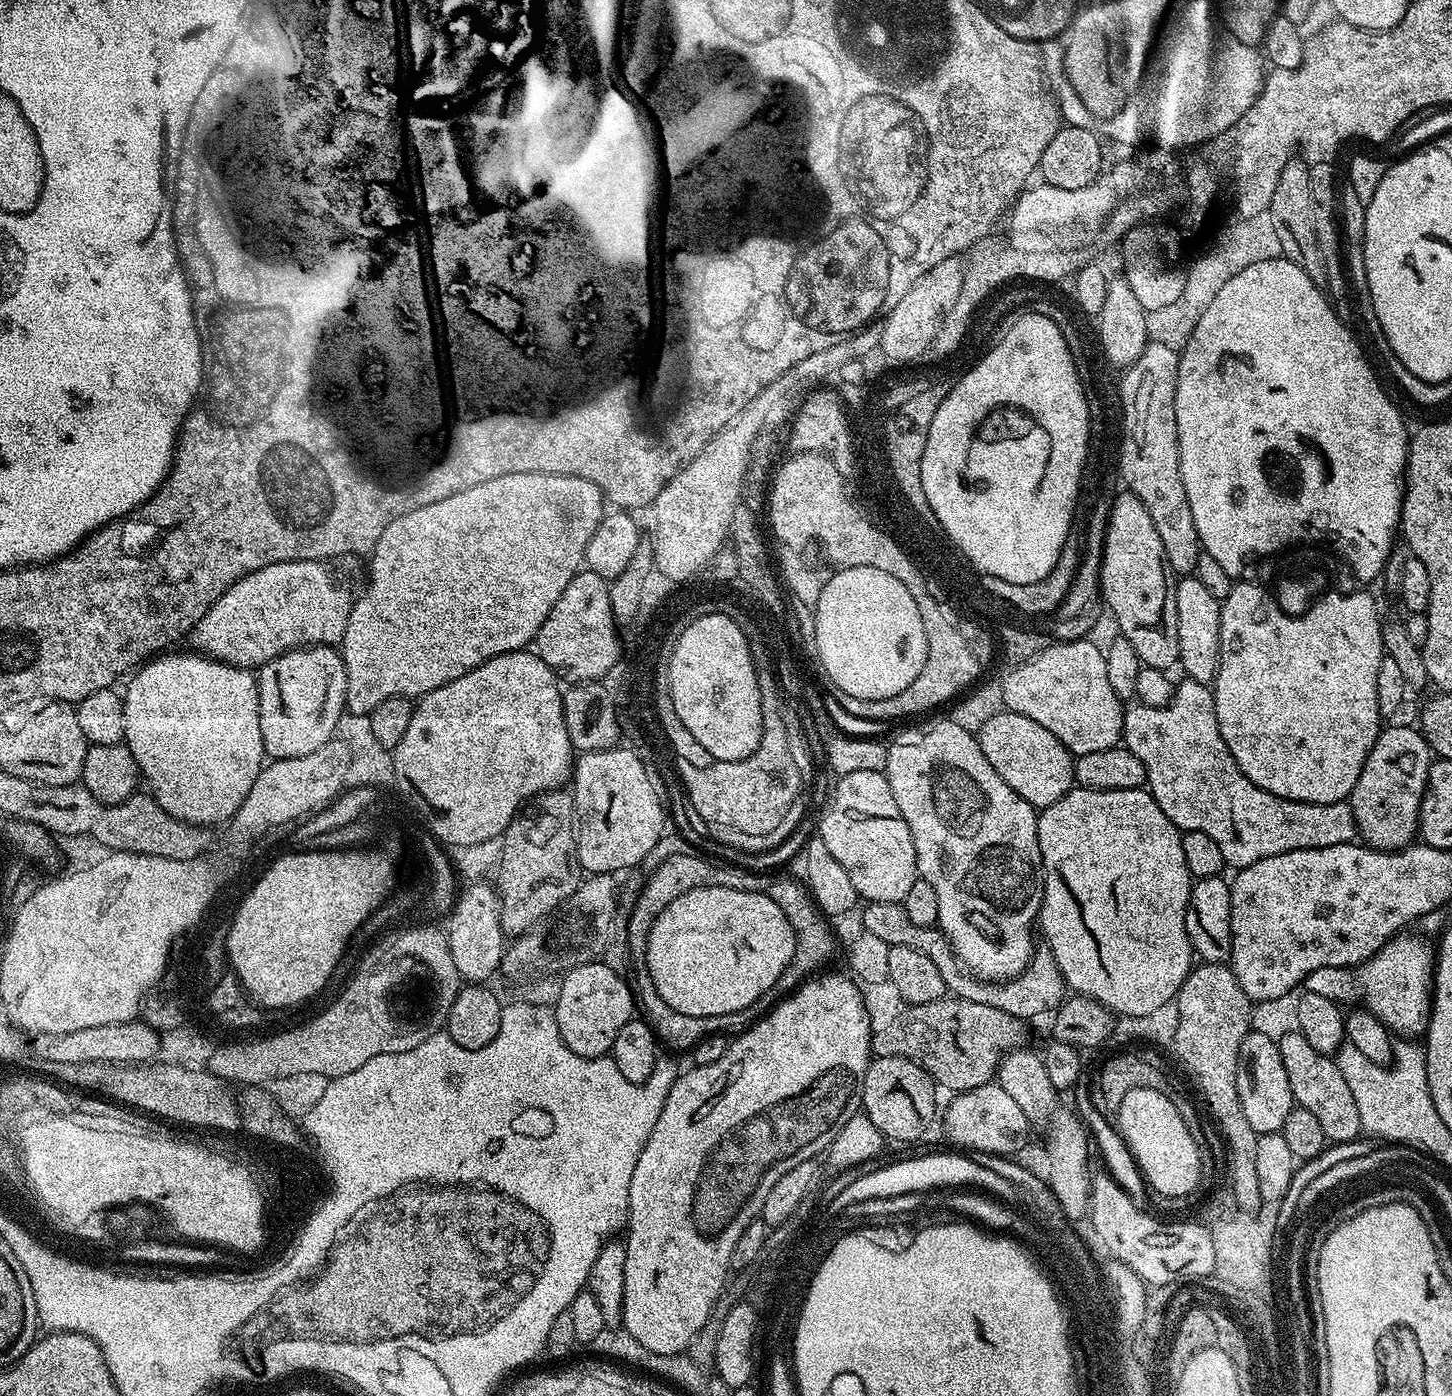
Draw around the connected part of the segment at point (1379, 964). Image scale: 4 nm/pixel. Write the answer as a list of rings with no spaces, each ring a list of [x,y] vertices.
[[[1397,934],[1392,937],[1391,940],[1385,942],[1380,949],[1369,960],[1363,960],[1362,963],[1357,964],[1354,968],[1335,968],[1334,966],[1326,966],[1325,968],[1319,968],[1310,973],[1310,975],[1304,979],[1303,987],[1307,991],[1313,992],[1314,994],[1322,994],[1322,998],[1330,998],[1335,1000],[1337,1004],[1341,1006],[1362,1006],[1370,1014],[1374,1015],[1385,1025],[1388,1032],[1392,1034],[1399,1034],[1404,1038],[1416,1038],[1427,1029],[1428,1027],[1428,1016],[1432,1013],[1432,990],[1434,987],[1434,948],[1427,944],[1423,940],[1425,937],[1420,936],[1408,936],[1409,934]]]

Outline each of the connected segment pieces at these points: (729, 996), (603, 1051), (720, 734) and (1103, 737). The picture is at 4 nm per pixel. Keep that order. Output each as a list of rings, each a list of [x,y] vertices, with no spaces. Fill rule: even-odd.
[[[706,886],[705,889],[690,890],[689,893],[682,894],[680,898],[670,902],[670,906],[662,911],[662,914],[654,922],[653,928],[649,931],[647,951],[642,956],[642,960],[648,963],[646,976],[652,980],[654,990],[662,996],[663,1002],[666,1002],[667,1006],[673,1007],[679,1014],[709,1017],[712,1015],[730,1015],[734,1014],[735,1011],[746,1010],[758,998],[761,998],[762,994],[774,986],[779,975],[794,958],[797,929],[792,928],[792,924],[788,921],[788,916],[784,911],[786,911],[785,905],[779,904],[774,898],[770,898],[766,892],[746,893],[744,890],[730,890],[721,886]]]
[[[604,963],[583,964],[563,973],[561,980],[564,981],[560,984],[560,990],[558,986],[558,991],[554,996],[554,1011],[558,1022],[558,1034],[562,1042],[570,1050],[574,1050],[574,1054],[582,1054],[582,1058],[591,1060],[611,1053],[614,1038],[618,1038],[618,1030],[622,1030],[622,1026],[626,1026],[626,1022],[634,1016],[632,1012],[632,1004],[634,1008],[633,989],[628,989],[627,982],[610,965]]]
[[[716,613],[690,622],[672,648],[668,668],[674,707],[695,746],[705,748],[713,761],[750,758],[762,738],[764,698],[751,648],[740,626]]]
[[[1085,638],[1049,643],[1046,650],[1025,664],[1009,667],[998,693],[1007,711],[1022,714],[1050,730],[1073,757],[1117,747],[1124,734],[1125,705],[1110,687],[1101,645],[1099,648],[1090,641]]]

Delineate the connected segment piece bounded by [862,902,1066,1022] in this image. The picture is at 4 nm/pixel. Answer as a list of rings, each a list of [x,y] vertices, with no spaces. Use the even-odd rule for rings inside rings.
[[[868,902],[863,905],[863,908],[862,917],[866,930],[875,937],[882,938],[882,941],[888,945],[910,946],[910,950],[918,950],[918,954],[926,954],[926,958],[930,958],[930,962],[938,966],[945,989],[951,995],[962,998],[966,1002],[982,1002],[982,1006],[994,1006],[998,1010],[1006,1010],[1006,1014],[1014,1018],[1031,1022],[1035,1016],[1046,1015],[1047,1017],[1055,1013],[1066,999],[1064,979],[1054,958],[1048,953],[1047,947],[1037,947],[1032,953],[1032,963],[1012,979],[1003,982],[982,980],[969,974],[964,965],[956,959],[952,947],[948,944],[948,939],[944,937],[939,927],[914,926],[914,922],[906,918],[903,903]]]

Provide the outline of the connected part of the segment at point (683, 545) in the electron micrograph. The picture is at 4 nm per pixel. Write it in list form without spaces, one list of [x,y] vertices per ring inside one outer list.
[[[846,338],[795,364],[785,376],[778,377],[773,384],[764,387],[732,423],[726,425],[681,472],[670,478],[663,493],[654,501],[655,571],[661,577],[671,580],[675,576],[688,576],[688,572],[696,572],[700,564],[708,561],[708,557],[712,556],[712,548],[720,544],[720,530],[724,530],[729,512],[732,512],[740,475],[746,466],[748,447],[757,443],[759,436],[756,435],[763,430],[764,424],[772,424],[783,416],[791,417],[810,390],[823,385],[820,384],[823,380],[835,377],[852,359],[855,359],[852,341]]]

